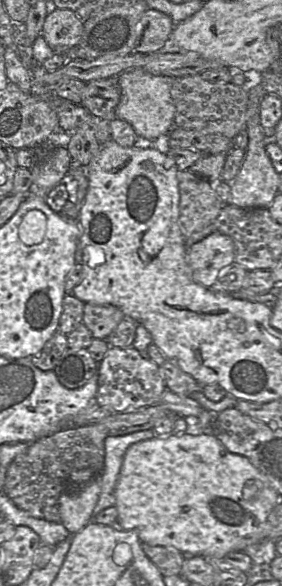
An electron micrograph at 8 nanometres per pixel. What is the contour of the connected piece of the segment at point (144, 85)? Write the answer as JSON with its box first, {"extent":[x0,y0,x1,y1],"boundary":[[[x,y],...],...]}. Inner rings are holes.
{"extent":[116,69,175,153],"boundary":[[[143,69],[128,70],[117,76],[121,89],[120,101],[116,107],[116,119],[131,124],[136,134],[167,153],[168,134],[175,127],[175,105],[171,98],[171,85],[174,77],[153,75]]]}

